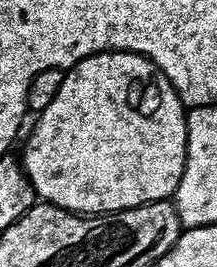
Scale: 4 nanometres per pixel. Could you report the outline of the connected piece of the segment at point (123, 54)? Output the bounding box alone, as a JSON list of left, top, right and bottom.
[21,50,187,214]

